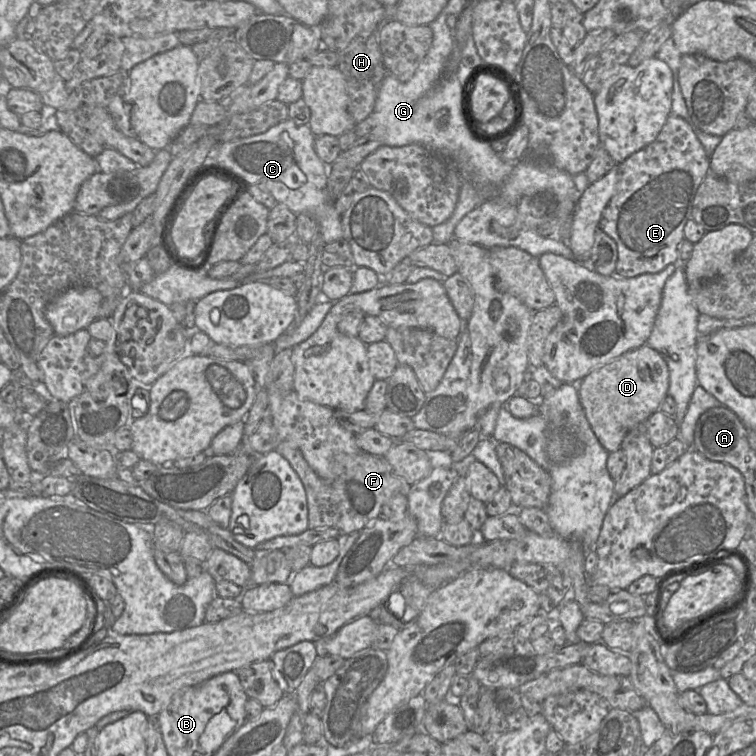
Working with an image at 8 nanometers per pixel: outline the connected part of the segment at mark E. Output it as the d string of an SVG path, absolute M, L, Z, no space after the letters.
M670 114L657 138L617 164L616 191L602 212L599 227L617 244L618 259L615 275L630 278L644 273L657 273L667 265L679 262L678 245L685 239L684 227L692 219L692 208L700 184L710 172L710 156L690 125L681 117Z

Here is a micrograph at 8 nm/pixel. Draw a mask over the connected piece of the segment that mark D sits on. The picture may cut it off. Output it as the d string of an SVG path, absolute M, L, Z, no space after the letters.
M644 344L625 352L588 373L577 385L580 403L600 444L608 451L620 449L625 435L659 410L668 395L669 369L663 356Z

